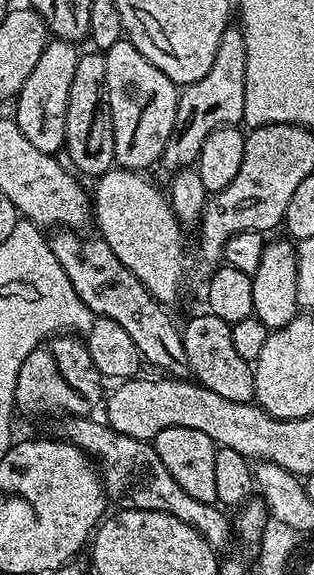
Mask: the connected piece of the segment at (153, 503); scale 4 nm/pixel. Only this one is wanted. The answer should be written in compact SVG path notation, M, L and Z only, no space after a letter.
M69 416L64 425L63 440L68 441L72 445L76 445L83 453L88 454L93 462L98 466L98 472L104 482L104 491L109 498L112 497L126 509L149 509L150 511L162 511L166 515L174 515L178 519L182 519L182 523L186 523L190 527L194 527L206 538L212 548L220 551L231 538L234 533L234 525L227 517L225 510L216 503L202 503L198 499L194 499L194 495L186 495L186 491L182 491L182 487L178 487L178 482L174 480L174 475L170 475L170 471L166 471L162 459L158 459L158 451L152 441L139 441L130 435L122 435L118 431L111 429L103 420L94 421L91 416Z

